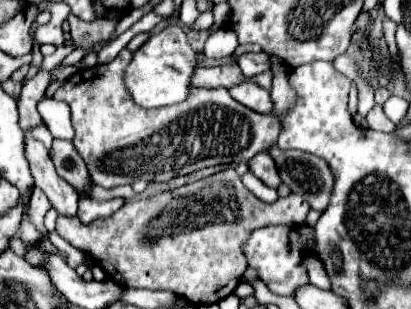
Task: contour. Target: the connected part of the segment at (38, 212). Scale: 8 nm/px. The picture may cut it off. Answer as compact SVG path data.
M35 191L35 193L33 193L33 199L31 199L29 217L33 219L33 223L37 223L37 229L39 229L43 235L47 233L47 229L45 229L45 225L43 225L43 217L45 217L45 213L49 211L49 207L51 207L51 203L49 203L49 199L45 197L45 193L43 193L43 191Z

